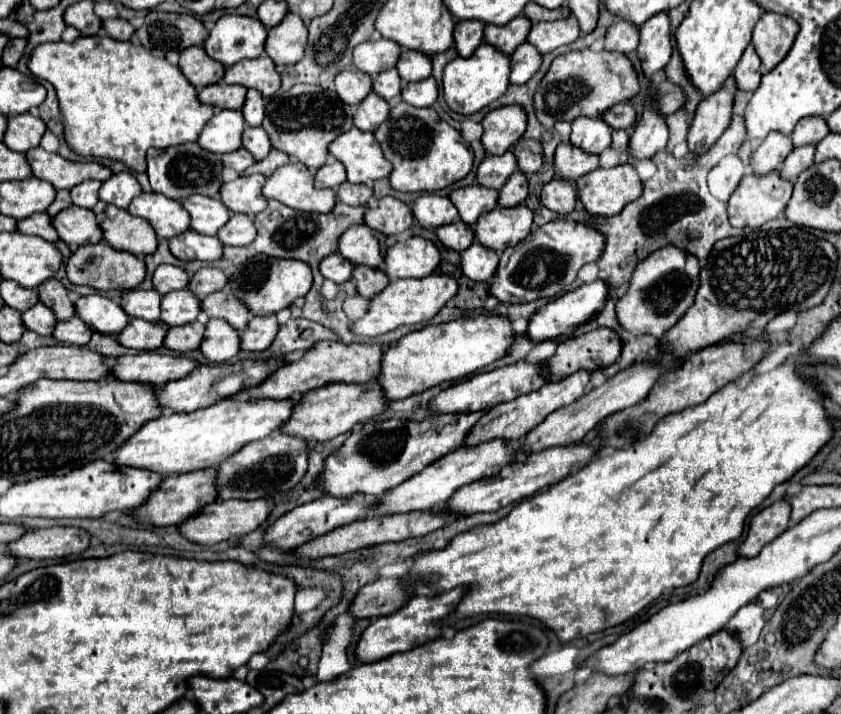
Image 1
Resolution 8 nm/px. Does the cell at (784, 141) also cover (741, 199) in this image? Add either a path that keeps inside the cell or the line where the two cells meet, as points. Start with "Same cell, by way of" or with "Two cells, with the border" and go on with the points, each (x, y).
Two cells, with the border (751, 171), (754, 171), (756, 174), (762, 175), (768, 174), (768, 172), (773, 172), (774, 170), (779, 169)

